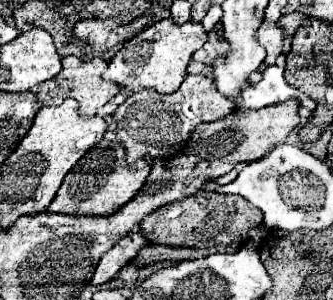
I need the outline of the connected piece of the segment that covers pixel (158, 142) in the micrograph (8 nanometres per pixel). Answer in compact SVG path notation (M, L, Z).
M186 75L180 89L170 95L160 95L154 91L142 91L130 95L118 109L112 113L116 121L116 139L126 149L126 161L134 163L146 159L174 157L190 141L192 131L200 123L210 123L226 117L234 109L234 103L218 93L212 79L204 75Z

